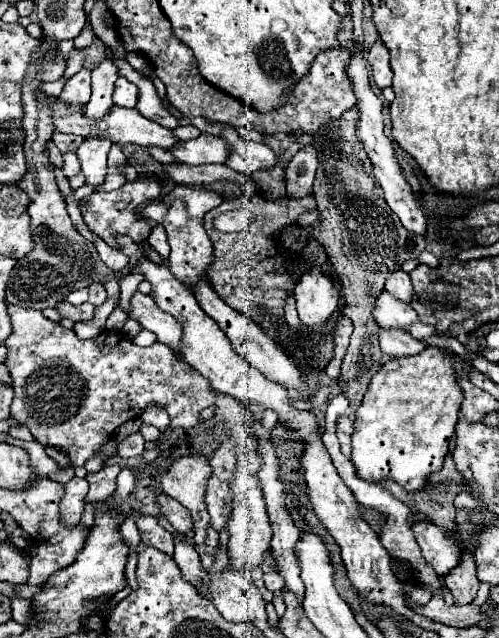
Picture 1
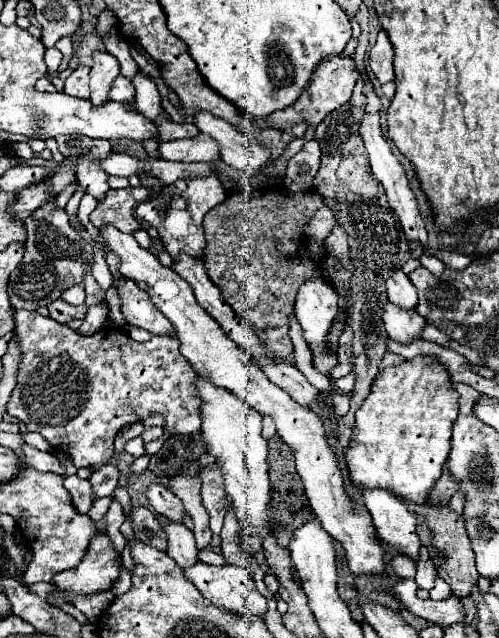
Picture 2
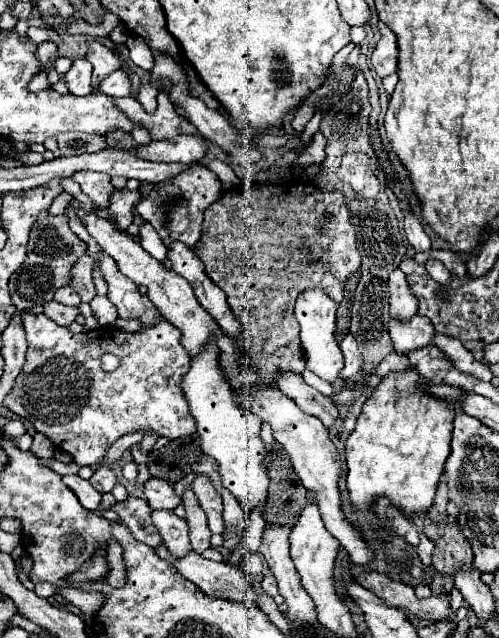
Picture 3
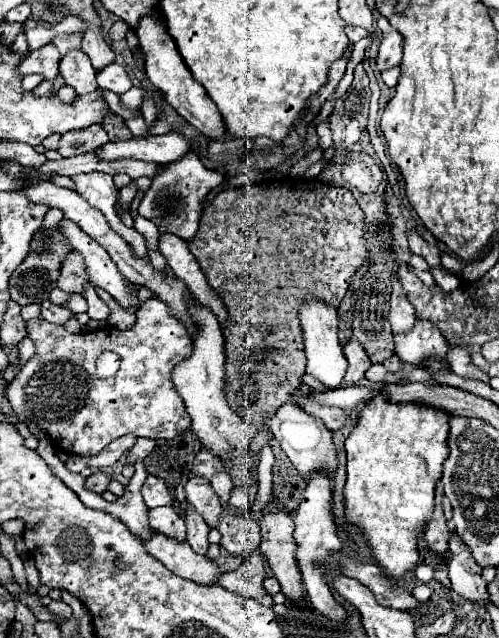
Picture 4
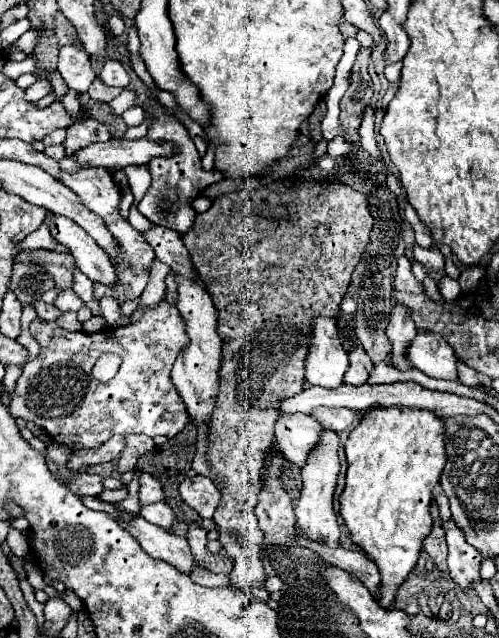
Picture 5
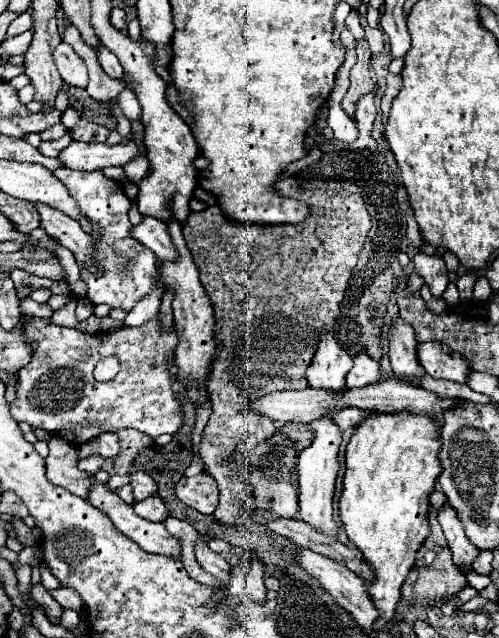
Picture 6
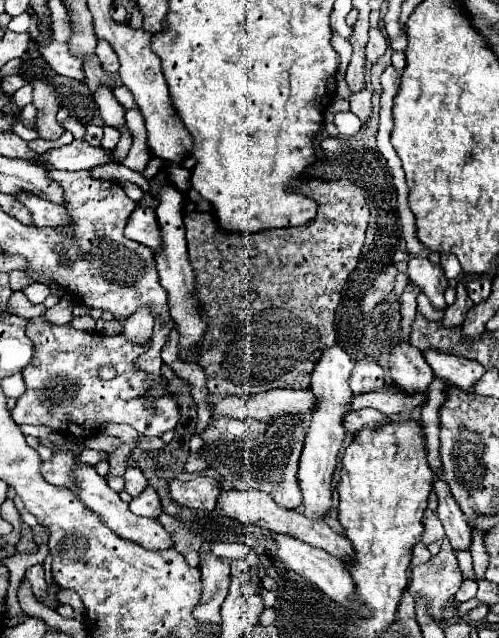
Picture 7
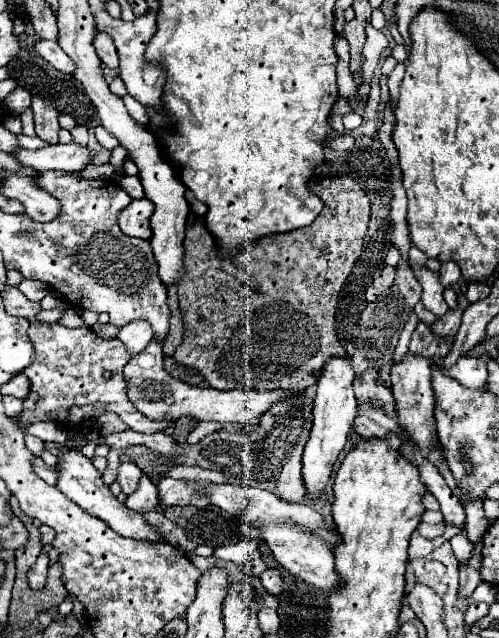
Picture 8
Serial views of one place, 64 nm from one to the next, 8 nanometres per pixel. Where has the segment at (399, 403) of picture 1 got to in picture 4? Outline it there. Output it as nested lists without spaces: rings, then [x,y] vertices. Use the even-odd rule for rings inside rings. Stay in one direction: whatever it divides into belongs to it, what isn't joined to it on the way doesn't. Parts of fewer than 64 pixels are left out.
[[[376,396],[362,408],[356,428],[346,438],[348,480],[344,486],[344,514],[348,524],[362,530],[366,544],[388,578],[398,580],[418,566],[418,538],[432,516],[434,488],[442,476],[442,464],[448,458],[448,418],[444,410],[426,404],[388,404],[384,396]]]

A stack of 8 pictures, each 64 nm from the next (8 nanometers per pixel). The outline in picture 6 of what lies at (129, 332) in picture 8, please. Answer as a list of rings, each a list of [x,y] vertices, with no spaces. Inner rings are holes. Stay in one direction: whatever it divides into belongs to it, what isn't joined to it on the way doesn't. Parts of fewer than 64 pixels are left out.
[[[160,280],[160,282],[158,282],[158,290],[152,292],[150,296],[142,298],[142,300],[128,312],[128,316],[126,316],[126,320],[124,320],[124,326],[128,326],[128,328],[138,328],[138,326],[146,324],[150,318],[154,318],[154,316],[158,314],[158,306],[160,306],[160,298],[162,298],[162,292],[164,292],[164,290],[166,290],[166,288],[164,288],[164,284],[162,284],[162,280]]]

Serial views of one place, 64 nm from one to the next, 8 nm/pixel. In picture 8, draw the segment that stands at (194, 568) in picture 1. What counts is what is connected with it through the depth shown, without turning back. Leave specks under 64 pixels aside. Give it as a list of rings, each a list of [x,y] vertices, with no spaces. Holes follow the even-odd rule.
[[[142,474],[140,484],[138,484],[138,488],[128,496],[126,506],[128,506],[130,510],[136,510],[136,512],[146,512],[146,510],[154,510],[154,508],[156,508],[156,502],[158,502],[156,484],[150,480],[150,476]]]

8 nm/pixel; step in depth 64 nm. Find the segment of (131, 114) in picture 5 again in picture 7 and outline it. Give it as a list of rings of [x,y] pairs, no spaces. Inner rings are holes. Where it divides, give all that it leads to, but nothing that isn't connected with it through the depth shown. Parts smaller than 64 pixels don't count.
[[[116,86],[112,92],[114,92],[116,100],[118,100],[126,110],[132,108],[132,106],[136,106],[136,102],[134,102],[134,98],[132,98],[132,94],[130,94],[130,90],[128,90],[126,86]]]

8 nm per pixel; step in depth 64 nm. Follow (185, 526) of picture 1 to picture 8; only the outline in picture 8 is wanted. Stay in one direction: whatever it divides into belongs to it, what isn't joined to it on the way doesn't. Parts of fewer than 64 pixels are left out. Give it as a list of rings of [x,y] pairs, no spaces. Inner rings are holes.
[[[124,462],[118,468],[116,482],[122,486],[122,492],[124,494],[132,494],[134,488],[136,488],[136,484],[138,484],[138,478],[140,476],[142,476],[142,470],[134,462]]]

